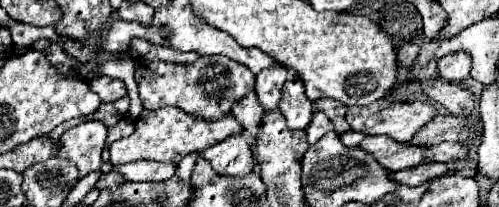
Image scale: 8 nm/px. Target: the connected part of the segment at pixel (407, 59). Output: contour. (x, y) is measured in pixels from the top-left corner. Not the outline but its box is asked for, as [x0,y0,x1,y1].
[398,44,420,68]

